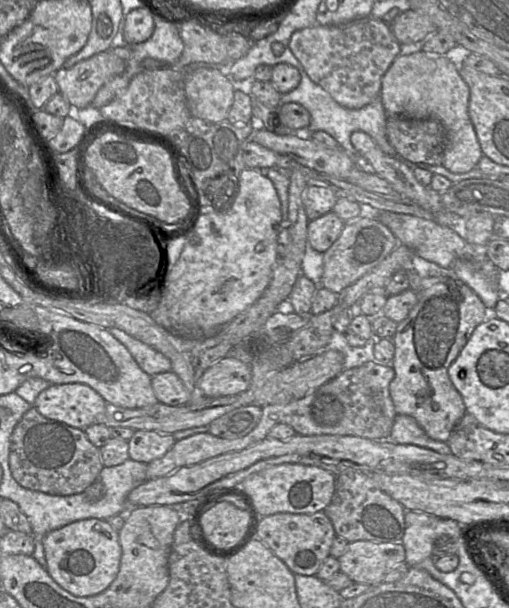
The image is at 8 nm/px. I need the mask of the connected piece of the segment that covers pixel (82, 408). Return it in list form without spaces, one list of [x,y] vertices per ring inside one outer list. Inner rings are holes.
[[[52,384],[36,398],[33,406],[45,418],[85,430],[95,424],[106,401],[85,384]]]

